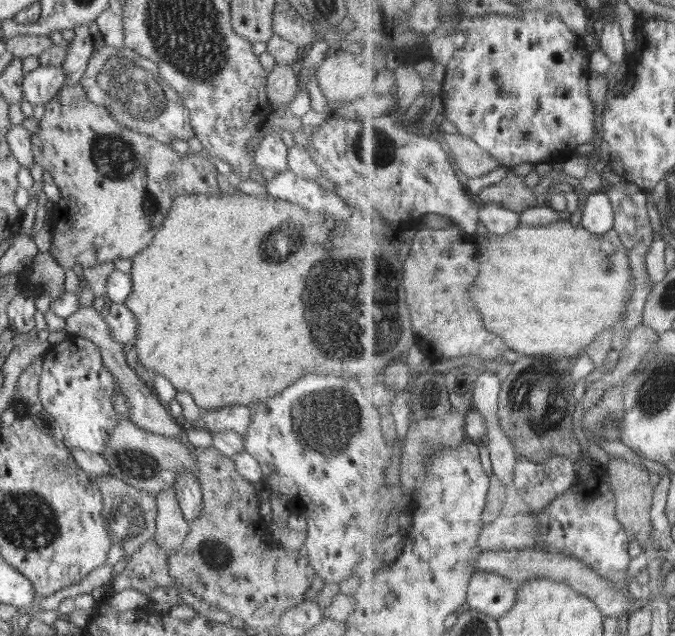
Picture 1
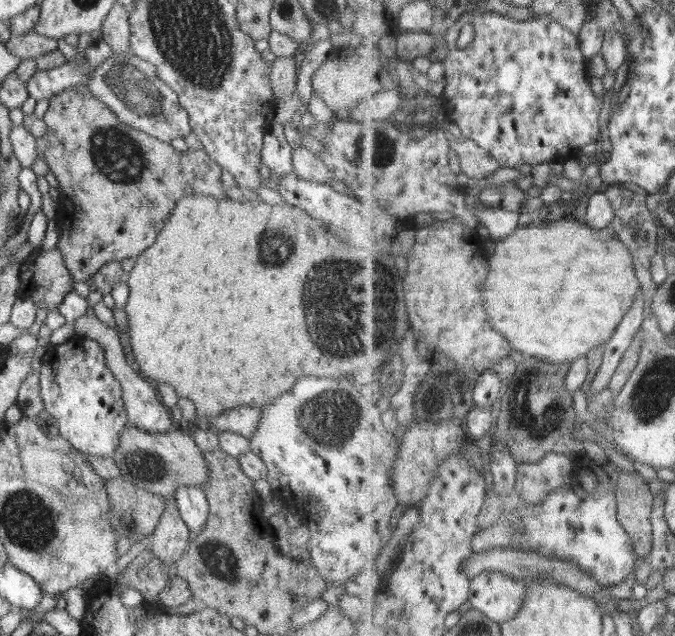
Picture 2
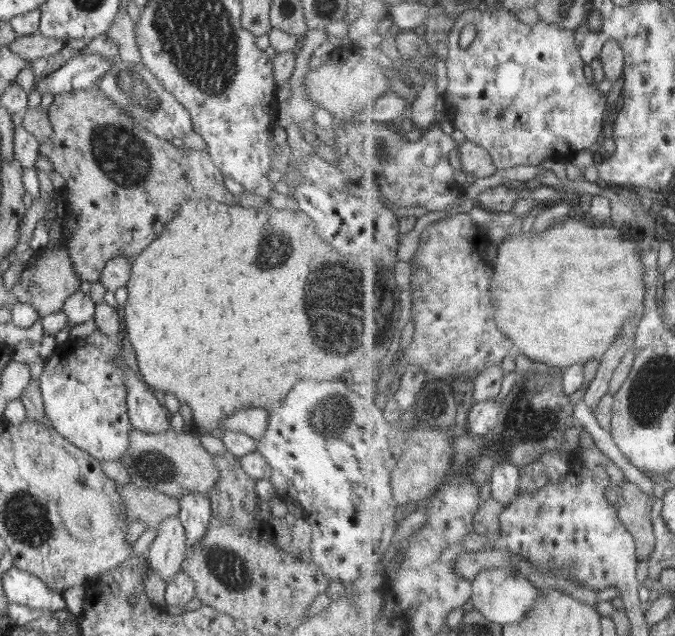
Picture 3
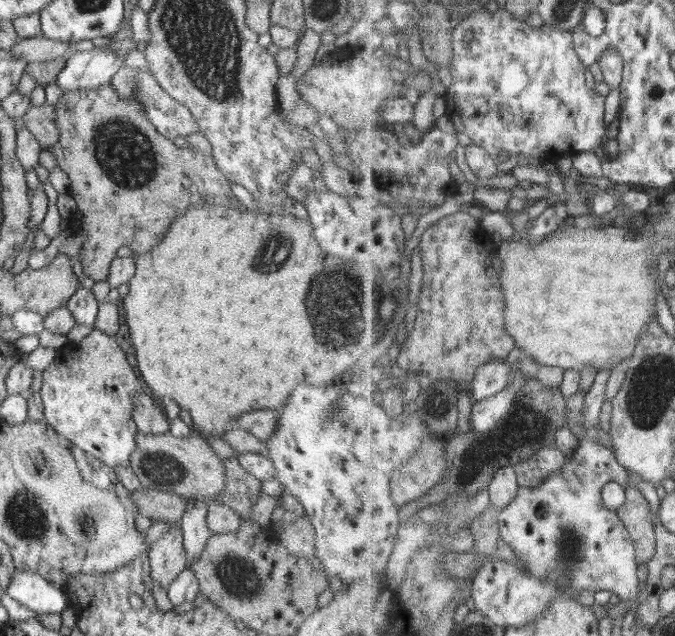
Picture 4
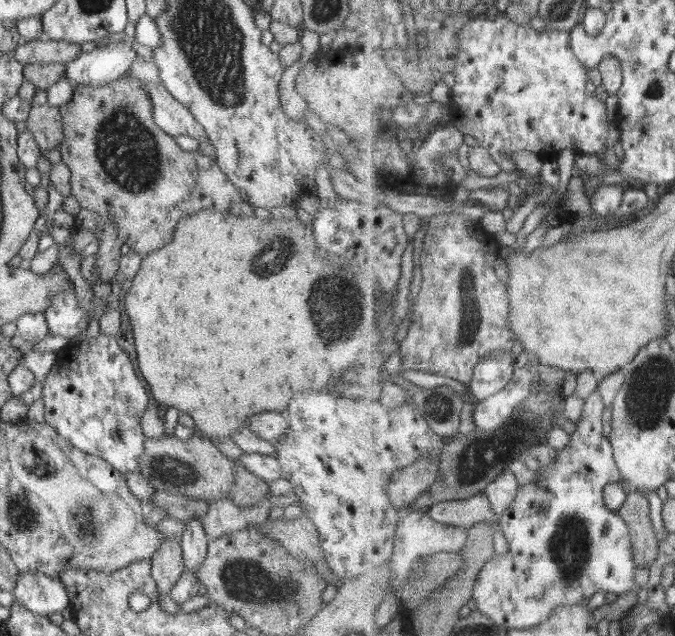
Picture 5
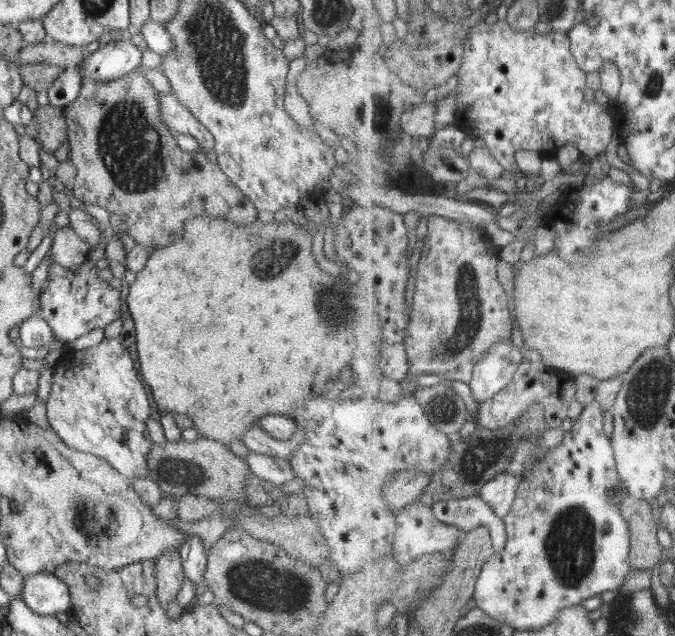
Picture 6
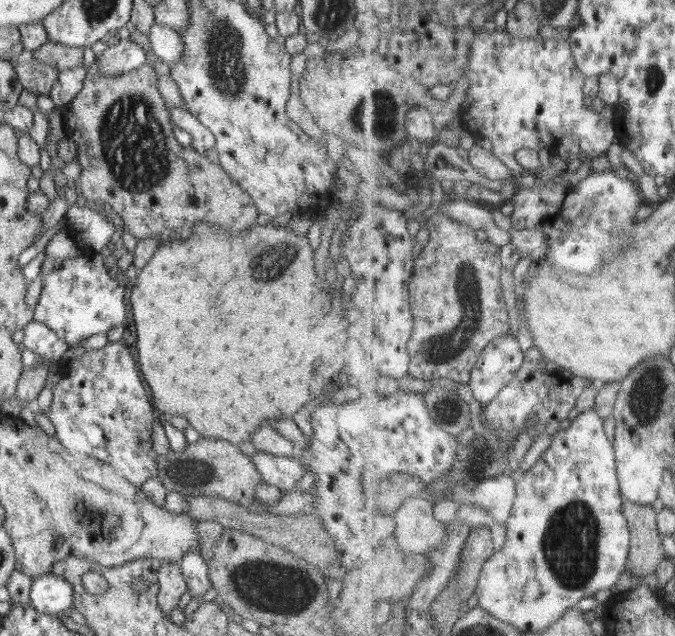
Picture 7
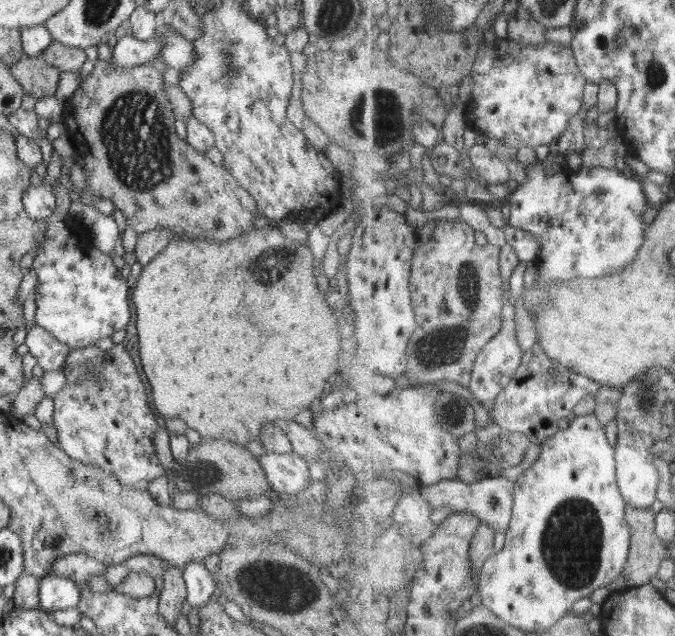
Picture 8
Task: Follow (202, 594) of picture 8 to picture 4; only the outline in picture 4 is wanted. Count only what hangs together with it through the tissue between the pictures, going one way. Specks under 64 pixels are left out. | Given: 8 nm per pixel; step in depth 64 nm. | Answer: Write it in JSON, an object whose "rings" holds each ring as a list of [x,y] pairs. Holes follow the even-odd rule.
{"rings":[[[189,498],[189,509],[178,522],[183,532],[183,545],[187,552],[188,565],[202,554],[211,535],[206,522],[207,506],[207,500]]]}

